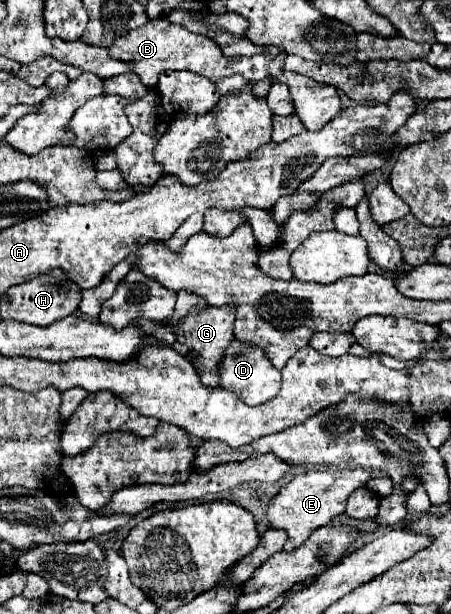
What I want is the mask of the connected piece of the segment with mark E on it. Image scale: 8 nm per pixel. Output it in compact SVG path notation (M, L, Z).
M327 469L327 471L307 471L303 475L295 475L281 493L273 499L273 505L269 505L269 521L275 529L285 529L289 533L289 539L285 543L285 551L293 551L299 547L317 527L327 525L337 515L345 513L345 505L349 495L367 485L373 479L371 469Z

